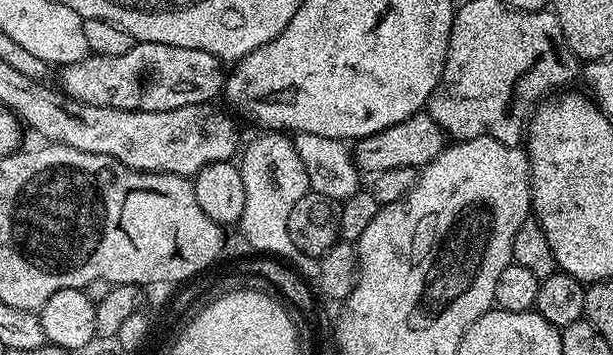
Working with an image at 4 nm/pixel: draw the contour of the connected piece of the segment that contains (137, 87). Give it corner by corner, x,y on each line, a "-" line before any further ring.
136,41
132,48
118,57
88,54
77,63
63,68
59,86
65,95
90,105
102,105
127,111
173,111
195,103
211,104
220,99
226,78
225,64
202,49
182,49
167,41

